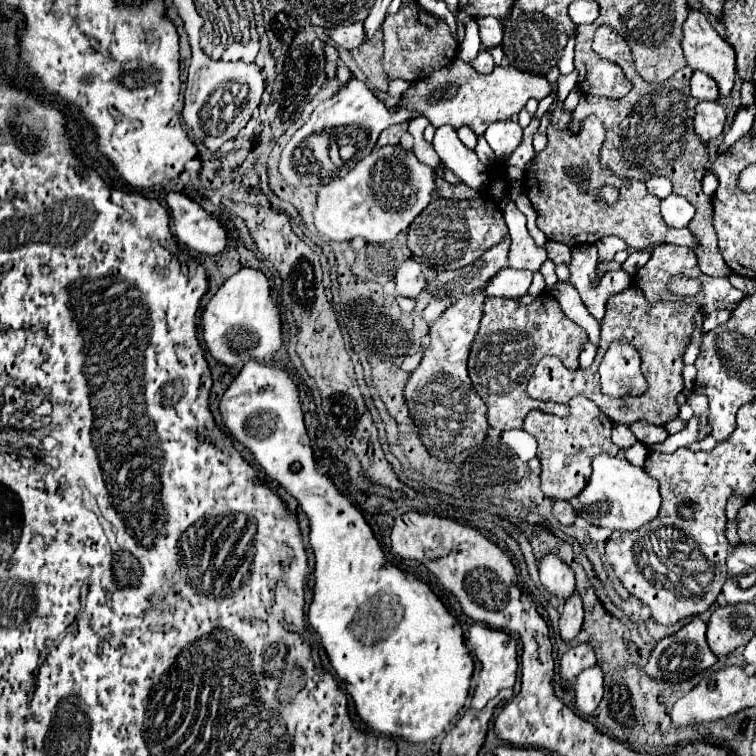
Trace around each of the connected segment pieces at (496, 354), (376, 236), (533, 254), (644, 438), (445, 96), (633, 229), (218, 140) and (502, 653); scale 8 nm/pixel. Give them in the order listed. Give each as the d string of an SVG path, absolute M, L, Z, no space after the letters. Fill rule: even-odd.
M542 292L526 306L506 298L486 298L482 324L468 358L468 374L474 390L488 406L490 426L502 432L522 428L526 414L534 408L556 416L568 416L568 404L532 400L524 388L538 360L546 354L558 356L566 368L578 368L578 356L586 342L588 334L564 316L558 300L552 298L550 292Z
M396 146L374 148L374 152L360 160L346 176L320 188L314 226L322 236L334 242L360 236L366 242L382 244L394 240L410 226L410 222L430 204L432 192L432 168L420 164L412 150L398 150Z
M510 200L504 208L504 220L510 230L510 252L508 252L508 266L512 268L528 268L532 272L538 272L542 262L548 258L546 250L534 242L526 228L526 216L516 208L516 204Z
M634 422L628 426L632 434L642 442L642 444L654 444L654 442L664 442L666 440L666 430L662 426L646 424L646 422Z
M454 60L450 66L432 72L410 84L404 92L402 108L408 112L418 112L430 120L432 126L440 128L450 124L454 128L470 126L476 136L484 134L492 122L508 120L518 114L530 98L542 100L550 92L550 84L544 76L524 74L514 66L496 66L490 74L480 74L462 60Z
M556 102L550 106L550 110L552 122L546 132L548 146L538 154L536 162L530 166L532 174L526 180L528 198L540 214L536 224L548 240L562 242L574 248L576 244L594 244L600 238L614 234L626 240L628 246L640 251L660 244L673 244L691 249L697 246L694 234L688 227L676 229L666 226L660 214L660 198L652 196L642 180L618 178L612 172L600 168L600 148L596 146L602 146L604 142L604 126L596 116L588 116L582 122L580 132L572 134L568 130L570 114L566 114ZM604 184L612 184L620 190L620 198L612 206L593 201L593 193L598 193L600 186Z
M176 8L176 10L184 22L184 30L192 46L192 62L188 74L198 74L198 90L192 100L186 100L182 116L192 136L200 140L210 152L216 152L224 142L236 138L236 134L248 124L252 112L260 104L260 96L264 92L264 80L254 64L244 64L240 60L238 62L210 60L198 46L202 18L196 12L196 8Z
M472 624L468 630L468 650L480 660L482 668L478 672L478 682L474 688L474 696L470 702L472 710L482 710L490 698L494 698L502 688L512 688L516 682L516 670L518 670L518 660L516 660L516 642L502 630L494 630L484 624Z

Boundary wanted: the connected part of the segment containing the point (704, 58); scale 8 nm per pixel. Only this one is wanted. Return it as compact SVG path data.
M690 10L688 20L684 22L684 38L682 38L682 50L688 60L688 66L692 70L702 70L710 74L718 88L720 88L720 98L728 98L732 88L734 88L734 78L736 78L736 52L730 48L730 44L710 26L706 16L698 10Z

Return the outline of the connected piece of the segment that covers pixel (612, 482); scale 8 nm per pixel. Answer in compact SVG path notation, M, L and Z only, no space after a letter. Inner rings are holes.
M600 454L592 460L592 476L586 488L572 500L578 516L600 528L636 532L658 516L660 492L658 480L650 478L642 468L632 466L624 456Z

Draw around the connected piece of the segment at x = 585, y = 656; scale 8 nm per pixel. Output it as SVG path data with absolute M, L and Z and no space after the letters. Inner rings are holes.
M580 644L576 648L570 648L562 660L560 660L560 676L564 680L576 680L578 672L582 668L590 668L590 664L596 664L596 656L588 644Z

